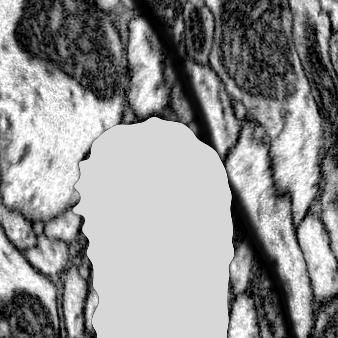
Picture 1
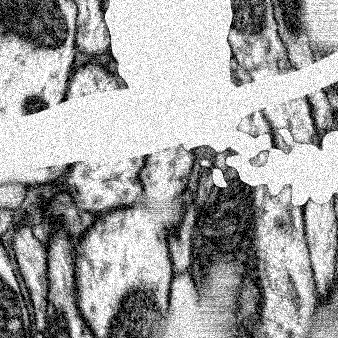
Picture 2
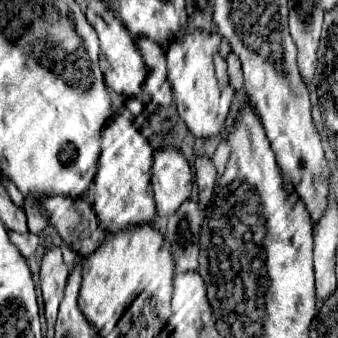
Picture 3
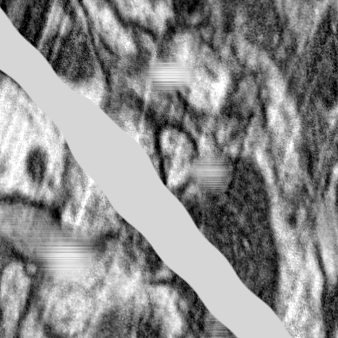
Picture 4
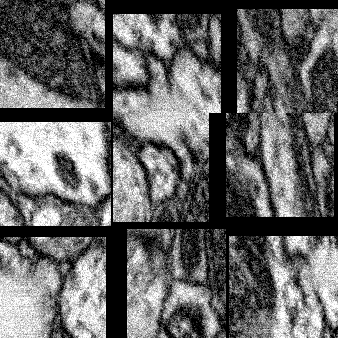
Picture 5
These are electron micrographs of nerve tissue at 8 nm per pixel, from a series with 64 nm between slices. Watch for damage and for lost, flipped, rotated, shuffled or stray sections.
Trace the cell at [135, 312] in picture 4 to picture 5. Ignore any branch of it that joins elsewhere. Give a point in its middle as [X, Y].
[99, 302]

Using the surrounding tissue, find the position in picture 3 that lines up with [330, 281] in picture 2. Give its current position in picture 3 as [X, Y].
[331, 271]

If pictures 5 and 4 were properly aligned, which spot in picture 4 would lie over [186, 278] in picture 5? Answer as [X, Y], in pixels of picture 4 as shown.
[150, 279]

